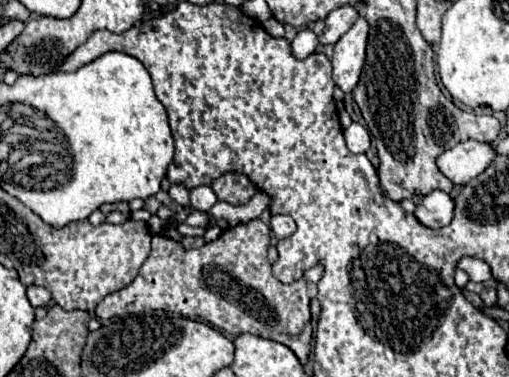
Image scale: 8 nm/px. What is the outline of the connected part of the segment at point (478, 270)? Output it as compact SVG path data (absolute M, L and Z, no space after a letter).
M463 257L459 261L459 269L463 269L471 281L483 283L483 281L491 281L491 267L483 261L483 259L475 259L475 257Z

